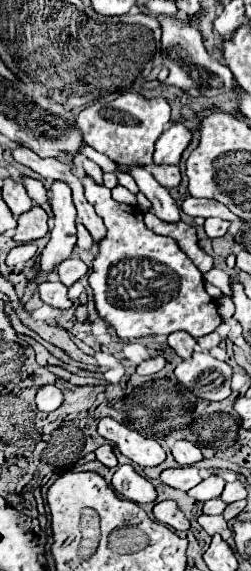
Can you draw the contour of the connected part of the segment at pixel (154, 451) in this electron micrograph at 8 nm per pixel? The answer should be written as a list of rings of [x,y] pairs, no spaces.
[[[105,417],[99,421],[97,431],[101,437],[105,437],[109,443],[113,443],[125,457],[129,457],[135,465],[141,469],[155,467],[165,461],[165,451],[155,439],[143,437],[137,431],[127,429],[125,425],[117,423],[111,417]]]

